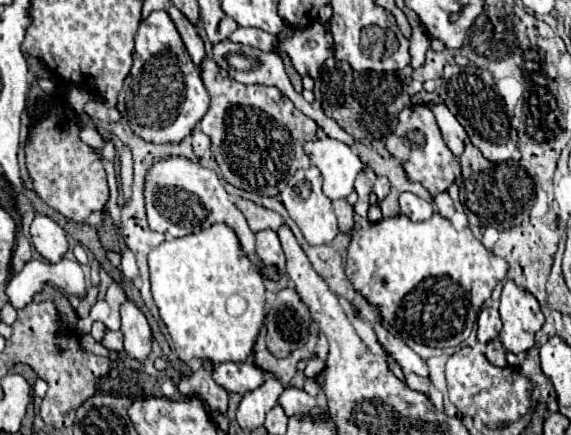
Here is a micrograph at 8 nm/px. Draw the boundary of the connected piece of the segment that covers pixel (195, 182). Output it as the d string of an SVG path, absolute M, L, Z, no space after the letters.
M181 156L153 158L153 162L145 174L145 208L147 208L149 228L155 232L161 232L161 234L169 234L169 236L187 236L187 234L195 232L197 228L209 228L215 222L225 222L239 236L241 248L251 258L251 262L261 266L265 270L265 276L273 278L273 280L279 278L279 272L275 268L267 268L255 256L255 234L249 230L247 220L241 214L241 210L229 200L221 180L213 168L201 166L199 162L191 162Z

